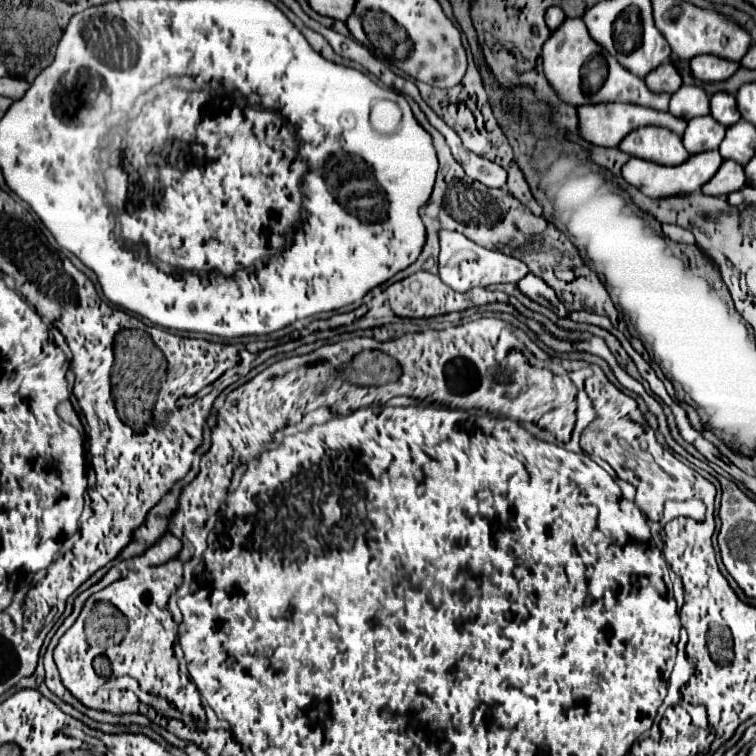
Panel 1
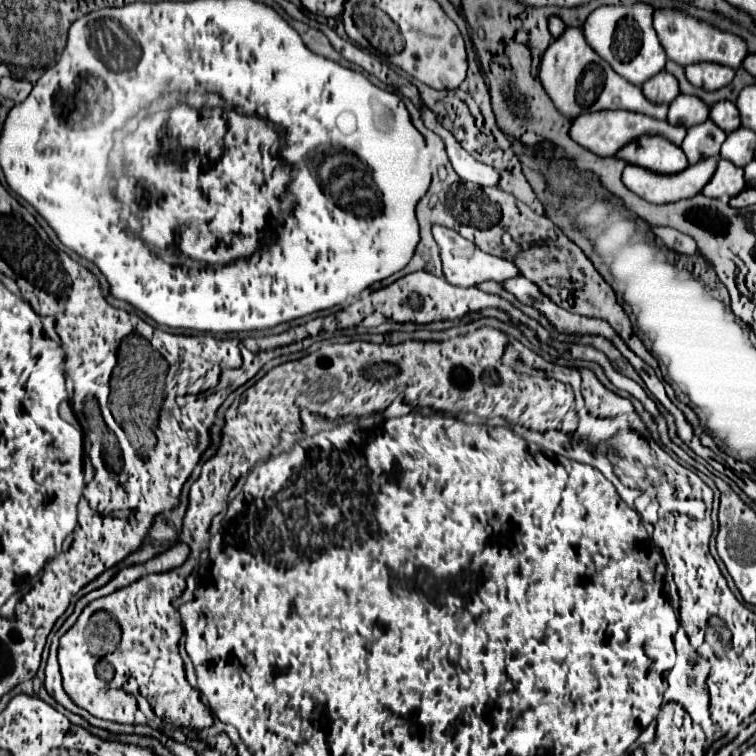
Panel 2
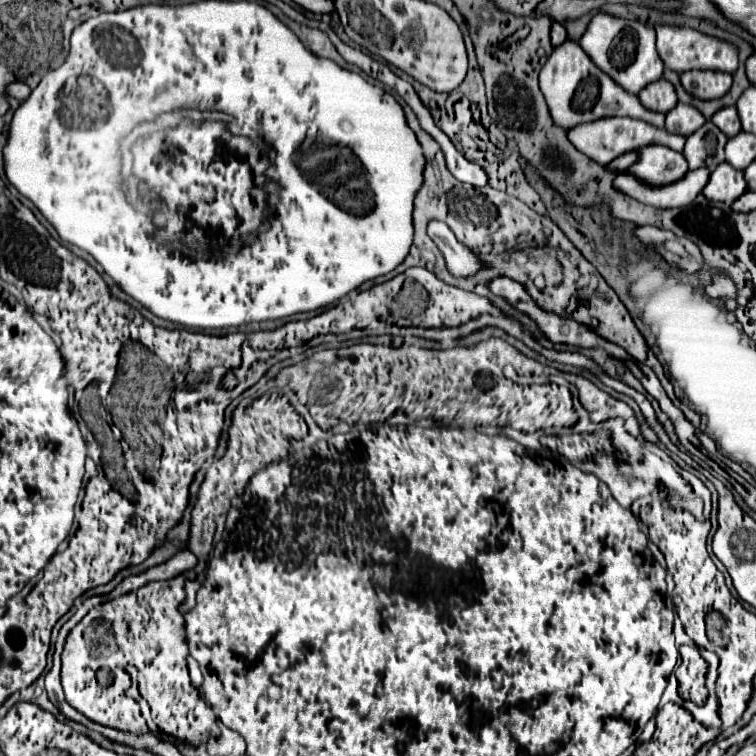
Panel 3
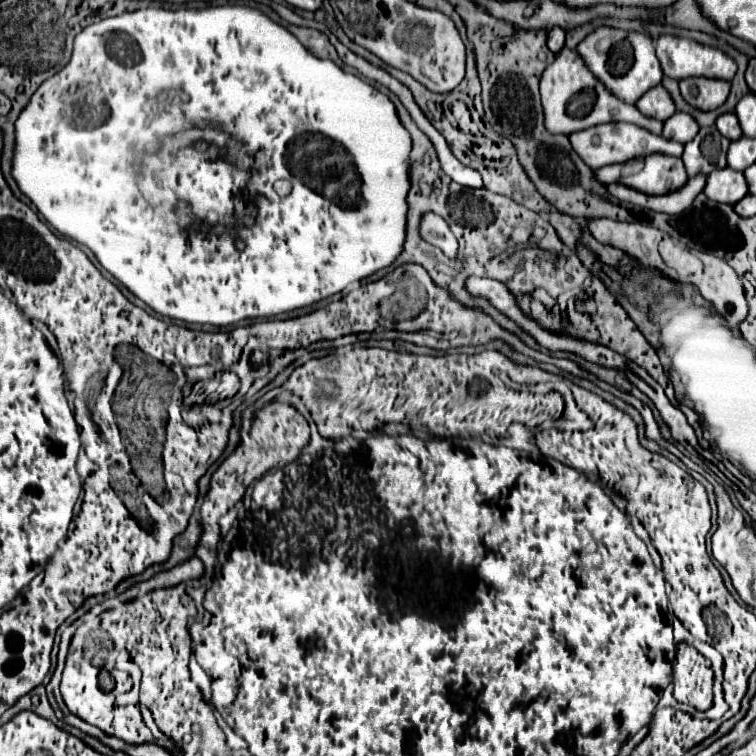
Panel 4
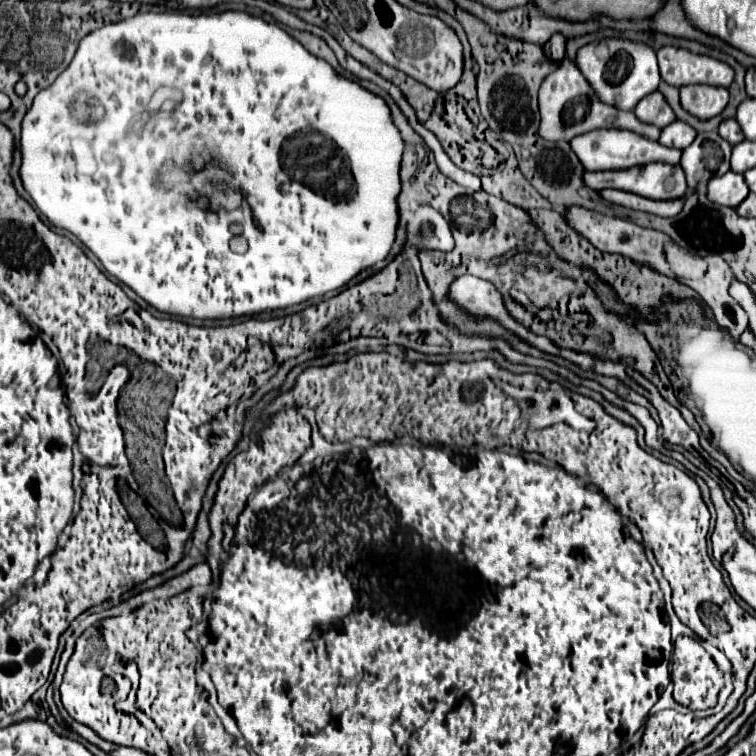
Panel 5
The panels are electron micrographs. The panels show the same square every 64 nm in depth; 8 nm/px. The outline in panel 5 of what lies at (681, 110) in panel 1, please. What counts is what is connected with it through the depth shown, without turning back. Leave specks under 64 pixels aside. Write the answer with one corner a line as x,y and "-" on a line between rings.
676,120
676,122
672,122
668,128
662,130
658,142
660,142
662,146
668,146
668,148
684,150
684,148
688,148
688,146
694,142
694,138
696,138
696,132
694,132
688,124

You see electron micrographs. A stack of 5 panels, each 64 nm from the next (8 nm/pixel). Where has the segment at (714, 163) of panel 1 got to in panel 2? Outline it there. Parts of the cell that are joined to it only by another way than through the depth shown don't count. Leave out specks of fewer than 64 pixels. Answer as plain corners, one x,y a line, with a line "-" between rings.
718,158
702,160
696,166
688,166
676,176
656,176
654,172
644,172
642,168
626,166
622,172
622,182
628,190
638,194
642,200
652,204
670,204
686,200
702,192
716,170

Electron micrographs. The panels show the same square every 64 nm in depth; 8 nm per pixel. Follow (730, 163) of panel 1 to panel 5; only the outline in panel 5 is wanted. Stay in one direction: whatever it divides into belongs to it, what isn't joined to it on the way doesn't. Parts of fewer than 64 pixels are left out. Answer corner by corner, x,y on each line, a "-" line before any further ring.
726,172
724,176
716,176
708,182
708,200
720,206
736,208
746,196
748,196
748,186
744,178
736,172

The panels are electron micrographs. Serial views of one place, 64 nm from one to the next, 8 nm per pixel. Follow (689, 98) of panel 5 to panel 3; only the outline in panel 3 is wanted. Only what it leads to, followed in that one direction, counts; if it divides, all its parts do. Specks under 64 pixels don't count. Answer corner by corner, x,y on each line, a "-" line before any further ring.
684,72
680,82
688,94
700,100
716,100
722,98
730,86
732,76
726,72

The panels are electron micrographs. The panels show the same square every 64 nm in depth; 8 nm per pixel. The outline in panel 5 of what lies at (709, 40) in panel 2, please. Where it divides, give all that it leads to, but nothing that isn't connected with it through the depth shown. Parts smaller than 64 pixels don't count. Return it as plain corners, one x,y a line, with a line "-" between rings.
664,46
658,50
660,76
666,84
682,88
688,84
708,84
728,88
732,84
734,72
724,62
710,56
698,56
688,50
678,50

